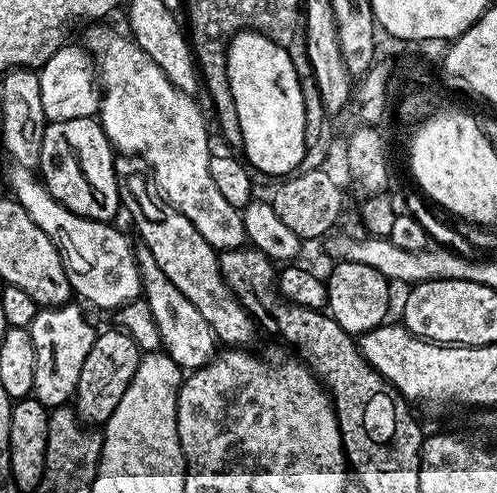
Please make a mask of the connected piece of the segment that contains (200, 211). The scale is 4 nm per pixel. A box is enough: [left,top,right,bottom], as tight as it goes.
[88,25,246,252]

